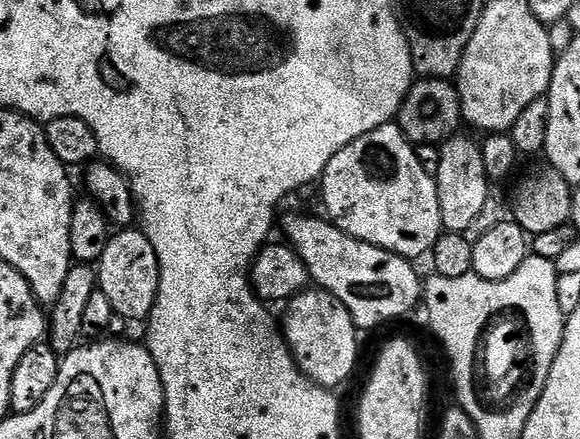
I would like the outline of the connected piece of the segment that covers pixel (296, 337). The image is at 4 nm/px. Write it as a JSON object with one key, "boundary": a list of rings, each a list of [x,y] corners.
{"boundary":[[[310,287],[298,293],[284,306],[283,336],[297,365],[316,385],[337,387],[357,369],[357,336],[359,330],[351,311],[343,307],[335,295],[320,287]]]}

